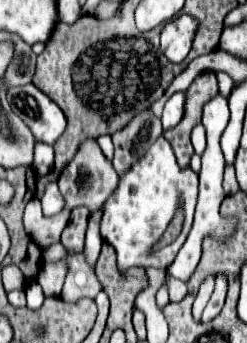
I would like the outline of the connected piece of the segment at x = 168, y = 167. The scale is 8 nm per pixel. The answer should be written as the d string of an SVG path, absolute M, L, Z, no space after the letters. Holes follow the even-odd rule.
M162 136L144 152L144 156L134 162L124 174L120 174L118 188L108 196L102 206L102 220L100 220L100 234L102 240L112 244L118 254L118 268L128 270L132 266L156 266L166 268L168 262L174 260L176 252L182 248L194 220L194 206L196 206L196 192L198 192L198 174L188 166L180 168L176 162L174 150L170 142ZM180 198L184 200L184 228L176 242L168 244L158 252L150 252L152 246L160 240L166 226L170 224Z

